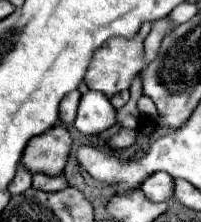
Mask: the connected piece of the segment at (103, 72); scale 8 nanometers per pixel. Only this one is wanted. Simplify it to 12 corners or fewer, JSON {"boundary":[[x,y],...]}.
{"boundary":[[145,22],[133,38],[109,38],[95,52],[85,84],[109,98],[145,66]]}

